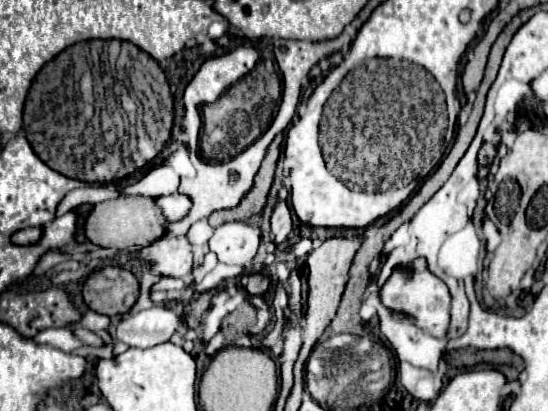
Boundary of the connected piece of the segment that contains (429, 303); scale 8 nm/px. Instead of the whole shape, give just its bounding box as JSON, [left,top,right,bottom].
[377,258,451,338]

